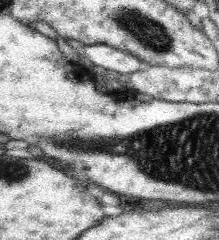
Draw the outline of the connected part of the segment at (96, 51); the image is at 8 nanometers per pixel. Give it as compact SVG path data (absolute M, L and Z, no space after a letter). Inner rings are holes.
M104 44L84 45L78 50L81 58L87 59L94 68L104 71L113 71L119 75L131 74L141 68L141 61L135 56L121 52Z

